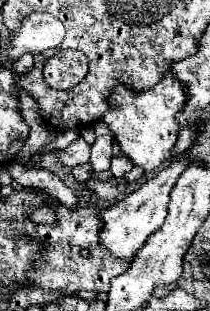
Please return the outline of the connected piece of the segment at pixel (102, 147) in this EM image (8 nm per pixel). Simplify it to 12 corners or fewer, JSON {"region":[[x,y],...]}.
{"region":[[97,122],[97,140],[91,146],[91,166],[109,170],[115,136]]}

